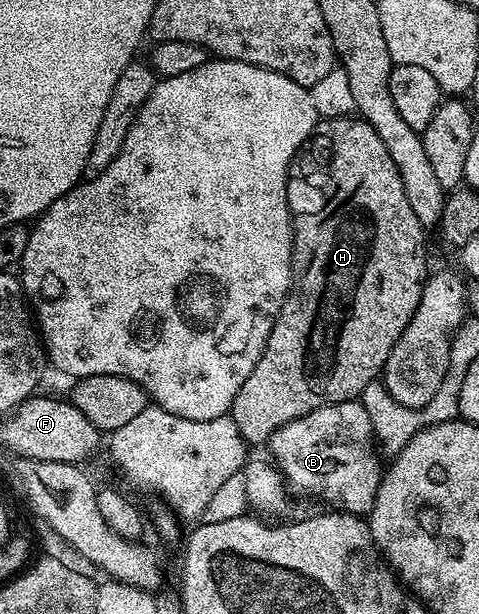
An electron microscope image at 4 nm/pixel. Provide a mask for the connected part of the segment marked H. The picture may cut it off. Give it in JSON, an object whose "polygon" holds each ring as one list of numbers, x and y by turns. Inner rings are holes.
{"polygon":[[345,115,325,118,318,123,305,147,294,156,293,163,289,165,287,202,293,221,293,271,289,295,285,297,279,314,273,320,273,329,264,350,261,351,259,362,255,362,255,370,251,370,251,378,247,378,243,386,239,386,239,394,235,394,235,402,231,409,235,426,249,446,264,445,273,432,279,430,279,426,295,418,303,418,303,414,311,414,311,410,358,399,364,388,382,375,395,342,399,342,403,330,407,330,412,315,420,304,421,291,424,290,427,279,427,271,425,272,427,229,419,222,419,218,415,218,415,210,411,210,411,205,407,202,403,178,399,178,399,170,395,170,395,162,391,162,391,154,387,154,383,138,379,138,379,134,375,134,375,130,365,120]]}

